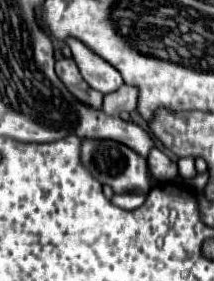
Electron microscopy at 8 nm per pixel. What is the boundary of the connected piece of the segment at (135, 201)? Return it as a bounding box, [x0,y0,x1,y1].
[112,194,144,210]

